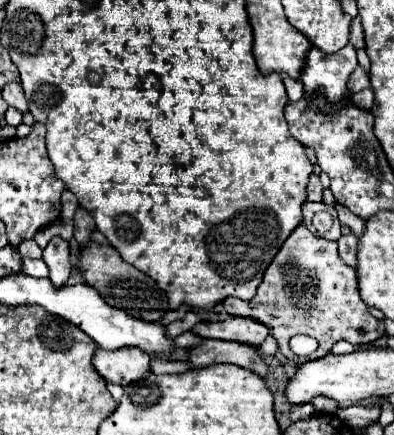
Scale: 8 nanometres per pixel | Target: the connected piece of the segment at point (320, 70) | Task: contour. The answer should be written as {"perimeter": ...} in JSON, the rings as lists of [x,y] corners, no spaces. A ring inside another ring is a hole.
{"perimeter":[[[345,45],[335,55],[325,55],[313,47],[307,55],[307,63],[301,75],[303,89],[311,95],[315,89],[327,91],[329,103],[339,103],[347,93],[349,75],[357,69],[357,53],[353,45]]]}

